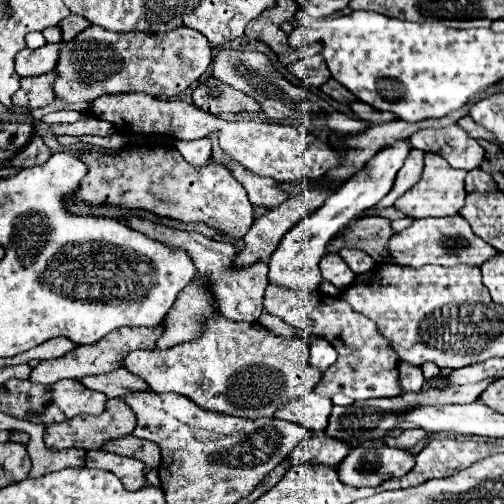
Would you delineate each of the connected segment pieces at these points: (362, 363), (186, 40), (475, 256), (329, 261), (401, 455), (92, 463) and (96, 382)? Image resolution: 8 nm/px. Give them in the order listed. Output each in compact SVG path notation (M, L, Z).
M269 284L265 290L265 312L279 316L283 322L297 326L301 330L313 332L333 344L339 354L335 364L327 368L315 386L315 394L333 396L337 392L351 396L353 400L365 398L389 398L401 394L397 382L397 356L381 336L377 336L377 326L355 312L345 300L325 296L323 292L295 292L277 284Z
M89 26L71 42L63 42L57 58L55 96L67 104L87 102L107 94L143 92L155 98L177 96L197 82L212 62L212 49L207 38L187 26L165 34L145 32L109 32Z
M447 216L447 218L421 218L413 220L413 224L395 234L389 244L389 254L393 264L419 268L423 264L439 264L439 266L457 266L457 264L469 264L469 266L481 266L495 254L499 254L497 248L487 244L481 236L477 236L471 228L471 224L461 216Z
M325 254L319 262L319 268L321 276L331 284L335 284L339 290L345 290L355 280L355 274L339 254Z
M367 440L351 450L351 454L337 466L337 474L345 486L375 488L387 478L405 476L413 464L415 460L409 452L389 448L381 440Z
M93 450L93 452L87 452L85 466L113 472L127 490L143 488L147 484L145 476L143 476L145 464L141 460L135 460L135 458L119 456L119 454L105 452L105 450Z
M117 368L113 372L101 374L101 376L85 376L85 378L81 378L81 384L85 384L89 390L103 392L107 398L125 396L125 394L137 392L137 390L149 390L141 378L125 372L125 368Z

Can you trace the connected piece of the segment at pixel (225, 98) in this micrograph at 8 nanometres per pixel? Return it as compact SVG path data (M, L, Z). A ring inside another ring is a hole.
M213 76L201 80L201 84L193 90L193 104L213 116L219 116L223 112L259 112L257 100L245 96L243 92L237 92Z

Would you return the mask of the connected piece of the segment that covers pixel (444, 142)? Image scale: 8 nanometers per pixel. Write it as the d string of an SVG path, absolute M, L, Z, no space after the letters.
M447 126L441 130L435 128L417 130L409 138L409 142L413 148L441 154L453 168L461 168L461 170L477 168L485 156L485 150L477 144L477 140L473 140L459 126Z

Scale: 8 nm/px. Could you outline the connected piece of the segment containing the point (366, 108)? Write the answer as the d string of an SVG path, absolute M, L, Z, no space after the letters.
M359 100L349 102L349 108L351 108L351 112L353 112L357 118L367 120L367 122L371 122L371 124L381 124L381 122L387 122L387 120L393 120L393 118L395 118L395 116L389 114L389 112L377 112L373 106L369 106L369 104L365 104L365 102L359 102Z

